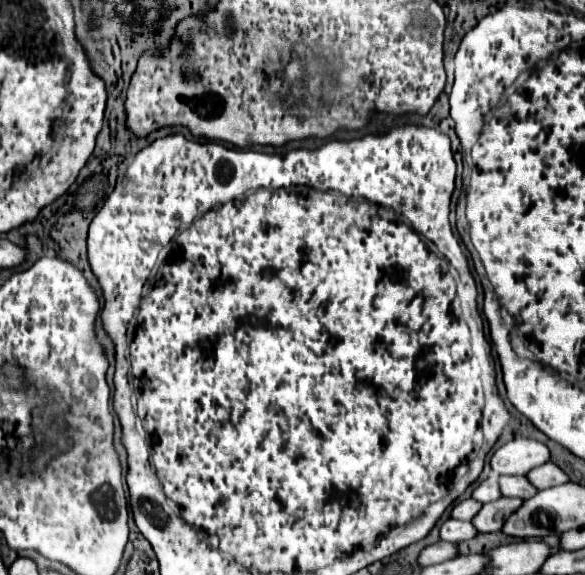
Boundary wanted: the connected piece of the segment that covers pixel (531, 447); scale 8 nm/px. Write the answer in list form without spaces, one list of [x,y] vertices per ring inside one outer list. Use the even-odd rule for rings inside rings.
[[[515,438],[503,444],[491,456],[495,474],[527,474],[529,468],[541,466],[549,460],[549,448],[531,438]]]

